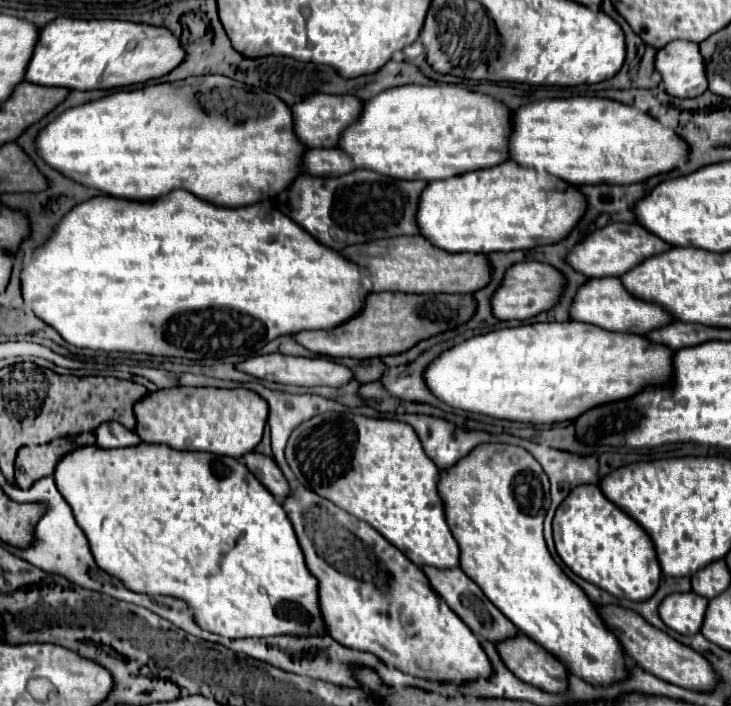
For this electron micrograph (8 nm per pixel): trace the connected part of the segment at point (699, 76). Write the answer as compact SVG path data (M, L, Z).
M669 42L657 50L655 70L661 74L665 92L675 98L695 98L707 90L705 66L695 42Z

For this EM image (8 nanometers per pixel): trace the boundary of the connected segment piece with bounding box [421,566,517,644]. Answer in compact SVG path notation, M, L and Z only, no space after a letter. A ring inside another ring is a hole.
M421 566L421 570L425 572L425 576L429 578L433 590L437 590L437 594L451 606L451 610L463 618L463 622L471 628L471 632L481 638L481 640L489 640L491 644L511 638L517 634L517 628L485 598L485 594L481 592L481 588L463 574L461 568L457 570L437 570L433 566Z

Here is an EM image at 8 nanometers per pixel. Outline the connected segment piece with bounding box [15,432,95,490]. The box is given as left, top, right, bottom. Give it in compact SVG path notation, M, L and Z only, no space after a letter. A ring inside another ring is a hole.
M77 434L77 438L69 438L71 442L49 442L49 446L25 446L17 452L15 458L15 482L25 490L31 488L31 484L43 476L51 476L55 470L55 464L61 456L71 452L79 446L95 444L95 436L89 434Z

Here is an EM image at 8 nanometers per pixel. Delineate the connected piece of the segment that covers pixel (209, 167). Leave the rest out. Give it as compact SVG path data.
M193 76L187 80L179 80L179 82L171 82L171 84L153 84L153 86L143 86L139 90L119 90L113 92L111 96L105 96L101 100L95 102L87 102L83 106L77 108L69 108L67 112L63 112L57 120L53 120L47 128L41 130L39 138L37 138L37 150L43 156L43 160L57 168L59 172L67 174L69 178L103 190L111 196L117 198L129 198L129 200L153 200L159 198L161 194L167 194L169 190L175 188L183 188L189 190L191 194L205 198L207 202L213 202L217 206L229 206L229 208L237 208L237 206L249 206L255 204L259 200L277 196L279 192L289 188L289 182L297 176L301 176L301 170L297 170L297 162L301 162L301 154L305 154L305 146L301 146L301 142L297 142L297 138L293 138L293 114L291 108L281 102L281 98L277 98L275 94L269 94L261 88L251 88L245 86L233 78L227 76Z

